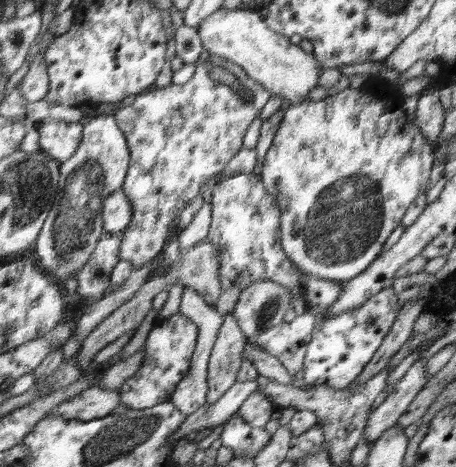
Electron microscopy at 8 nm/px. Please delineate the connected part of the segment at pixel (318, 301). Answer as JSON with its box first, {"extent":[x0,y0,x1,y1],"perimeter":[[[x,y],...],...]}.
{"extent":[304,275,343,320],"perimeter":[[[309,275],[304,278],[306,308],[317,320],[322,320],[343,291],[341,281],[328,281]]]}

